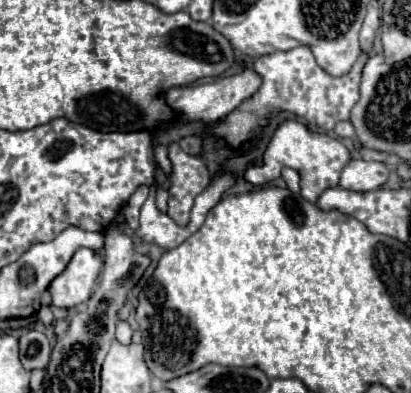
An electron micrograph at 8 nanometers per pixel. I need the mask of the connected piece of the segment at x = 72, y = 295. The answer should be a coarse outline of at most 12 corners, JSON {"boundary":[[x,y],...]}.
{"boundary":[[78,248],[50,284],[52,304],[84,304],[102,270],[102,256]]}

